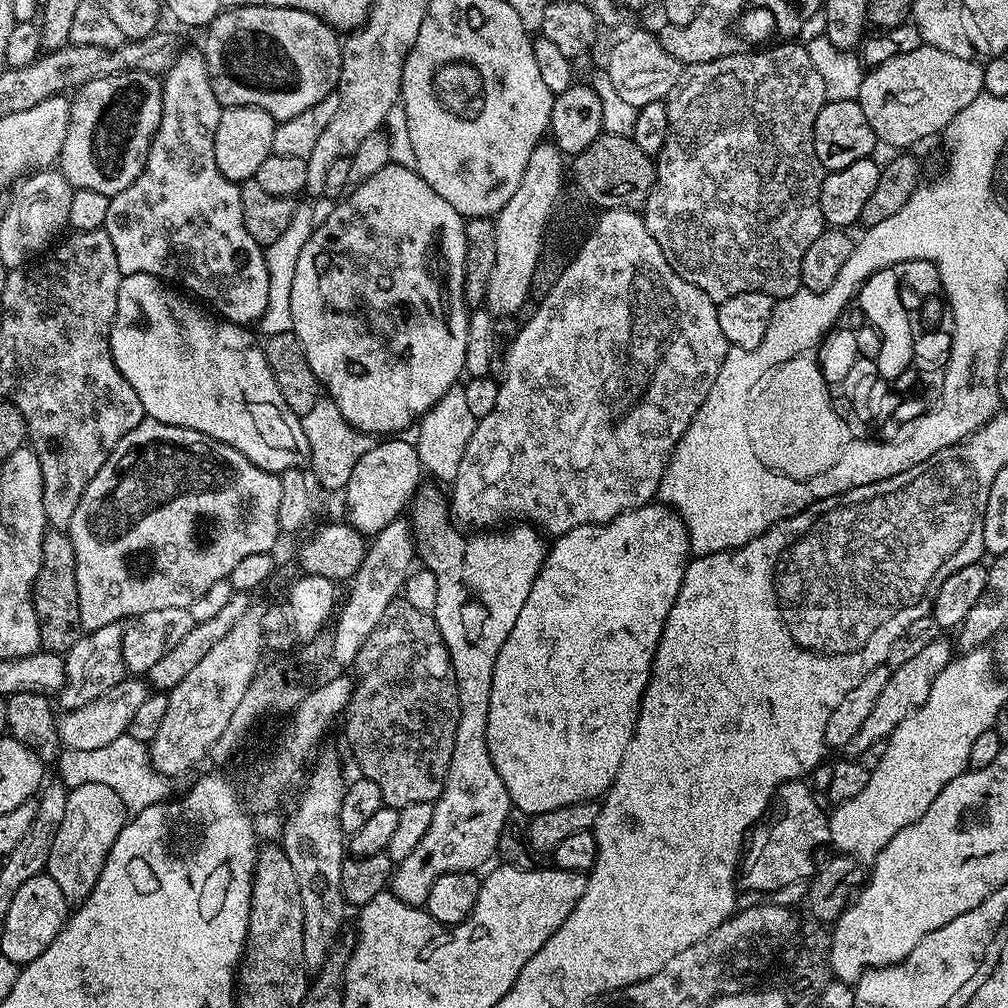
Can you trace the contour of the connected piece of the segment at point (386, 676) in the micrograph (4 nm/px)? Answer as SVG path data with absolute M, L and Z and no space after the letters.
M403 598L392 600L390 606L386 606L386 614L382 614L378 626L374 626L370 638L366 638L366 642L362 642L362 650L358 650L354 665L354 679L353 694L349 700L347 711L342 716L342 722L344 721L344 736L348 739L349 746L352 747L352 756L356 759L357 766L360 767L359 775L365 780L374 782L378 786L378 790L382 790L382 798L387 807L401 809L414 802L432 804L442 794L444 783L448 777L448 767L454 754L454 738L460 717L458 686L456 679L452 676L452 663L448 657L446 646L442 642L442 634L436 625L435 615L417 610L415 606L410 606L410 602L406 602Z

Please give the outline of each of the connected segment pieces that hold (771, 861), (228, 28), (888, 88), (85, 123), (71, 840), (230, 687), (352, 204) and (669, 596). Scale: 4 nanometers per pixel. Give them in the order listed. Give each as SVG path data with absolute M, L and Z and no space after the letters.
M803 779L786 780L772 797L764 837L747 845L738 869L738 884L748 892L767 894L782 886L807 881L813 875L812 855L829 843L827 811L820 809L817 793Z
M258 2L254 6L226 8L207 24L204 34L204 61L210 74L214 98L218 98L221 109L254 106L258 110L266 110L266 114L279 122L302 114L302 110L310 110L314 102L322 102L322 98L337 91L340 83L341 37L336 29L322 22L322 18L306 10L262 6Z
M922 46L918 50L910 50L908 56L890 58L890 62L871 69L861 82L859 102L877 141L894 148L897 144L916 144L927 136L939 137L949 122L962 114L962 110L966 110L966 106L970 106L970 102L974 102L974 98L978 98L983 91L984 70L977 61L946 54L946 50Z
M120 72L110 78L98 78L85 84L75 93L71 101L72 117L66 130L66 142L62 142L59 171L73 189L98 190L98 194L117 196L146 166L148 151L152 145L152 135L158 130L162 118L162 90L164 85L159 75L150 72Z
M80 785L68 793L64 821L54 834L54 846L50 846L50 858L46 875L58 882L69 905L79 906L94 890L98 874L102 874L110 846L118 838L126 823L126 809L121 798L102 785Z
M259 607L249 608L248 613L234 624L230 634L222 638L214 645L214 650L207 652L202 662L183 682L178 682L172 691L167 693L168 705L166 706L166 715L162 718L162 727L158 734L154 734L150 745L150 759L153 768L160 775L167 778L175 778L183 772L188 772L200 759L207 757L212 751L212 747L221 737L222 732L229 725L230 718L233 717L234 710L237 709L238 702L245 697L246 690L253 684L253 680L261 667L260 651L265 651L264 627L260 625Z
M393 162L382 166L378 174L370 174L366 182L355 185L347 193L346 199L333 208L336 209L324 221L321 219L315 225L312 237L306 242L306 246L302 247L298 257L290 291L293 314L291 331L295 332L298 342L302 342L302 350L306 350L306 362L310 362L310 370L314 370L317 380L326 389L326 396L340 407L342 418L348 420L349 426L359 432L400 434L403 433L400 432L403 428L411 426L412 416L415 418L425 416L435 403L465 375L466 334L470 315L470 309L464 303L466 220L458 210L454 210L454 206L450 206L450 202L446 202L446 198L442 198L442 194L434 194L434 190L430 190L430 182L421 178L419 172Z
M659 502L623 512L621 516L605 524L578 526L551 541L540 573L534 578L534 586L530 586L530 594L526 594L526 602L522 602L518 622L514 622L514 630L510 630L506 642L502 642L502 650L498 650L498 658L494 662L494 678L490 686L488 753L494 762L494 770L498 770L498 778L502 778L508 797L512 799L513 808L522 810L531 818L546 810L558 810L558 806L570 806L583 800L595 801L603 797L614 783L618 766L622 766L624 751L632 743L632 735L636 732L636 719L648 680L652 676L656 647L662 638L670 606L674 606L674 598L678 598L678 590L682 586L689 559L688 531L682 518Z

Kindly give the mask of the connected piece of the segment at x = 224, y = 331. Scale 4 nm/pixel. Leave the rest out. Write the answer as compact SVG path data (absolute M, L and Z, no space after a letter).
M130 274L120 277L118 310L108 341L114 366L118 366L122 378L134 386L134 394L138 394L138 402L142 402L145 417L170 426L198 430L211 440L234 446L234 450L267 472L279 474L299 469L309 463L301 417L286 406L286 398L282 398L282 390L278 390L278 382L274 382L263 347L258 340L256 344L248 332L251 331L247 327L231 324L205 310L157 276Z

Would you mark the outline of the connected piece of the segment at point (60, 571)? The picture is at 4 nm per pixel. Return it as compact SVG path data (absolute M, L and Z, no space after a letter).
M45 531L42 538L42 566L32 587L32 601L40 627L41 649L57 654L67 653L82 635L74 546L70 542L67 531Z

